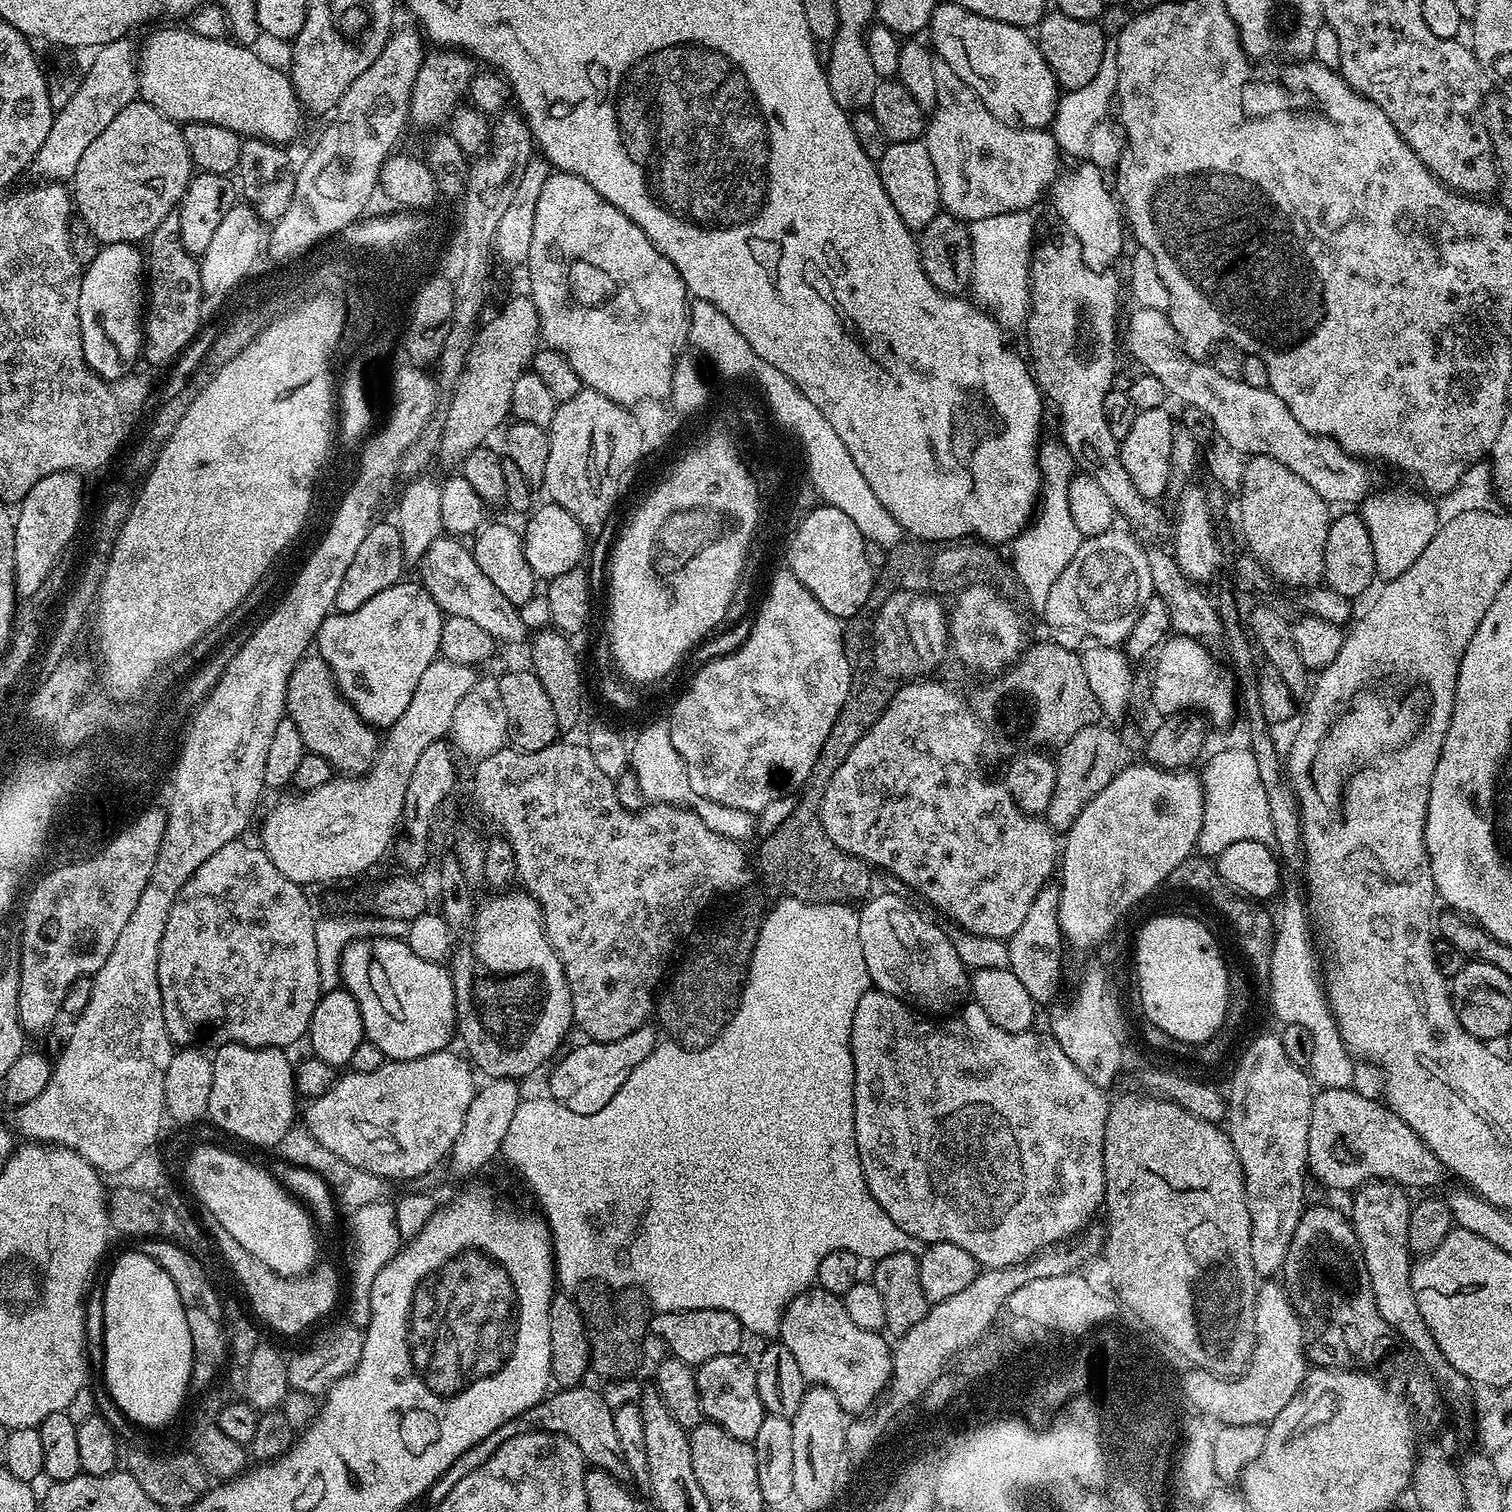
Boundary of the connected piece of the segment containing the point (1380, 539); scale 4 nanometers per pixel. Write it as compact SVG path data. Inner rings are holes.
M1372 494L1359 505L1359 515L1363 516L1366 522L1370 542L1374 548L1376 571L1381 577L1384 576L1385 581L1390 581L1398 574L1405 572L1420 557L1422 550L1426 550L1430 538L1434 538L1438 527L1436 508L1431 504L1433 503L1431 499L1420 496L1375 496Z

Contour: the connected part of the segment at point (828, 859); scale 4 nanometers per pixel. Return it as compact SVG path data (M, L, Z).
M868 672L852 676L850 694L846 694L846 702L842 702L842 710L838 710L838 718L830 730L830 738L826 738L818 754L818 762L814 762L814 770L810 770L795 797L793 813L776 830L760 840L760 872L776 887L773 889L783 895L806 903L847 904L860 899L863 901L873 891L873 869L866 861L830 842L820 821L820 807L822 794L834 770L846 762L846 754L850 754L858 738L862 738L866 730L874 726L876 712L884 708L884 700L888 700L888 696L884 696L884 684L876 684Z

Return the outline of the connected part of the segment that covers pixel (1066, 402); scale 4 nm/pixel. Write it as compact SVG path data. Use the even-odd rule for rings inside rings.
M1067 230L1061 233L1061 236L1052 236L1049 240L1042 241L1037 246L1036 253L1031 253L1030 256L1028 283L1032 289L1032 307L1028 314L1026 333L1028 332L1027 355L1030 357L1032 377L1047 403L1051 407L1053 404L1060 415L1058 436L1072 455L1075 467L1102 486L1103 493L1110 498L1115 511L1121 517L1124 515L1145 541L1167 541L1173 535L1169 515L1164 514L1156 500L1138 494L1134 482L1130 482L1130 474L1126 474L1126 466L1122 466L1120 461L1120 441L1114 438L1114 434L1110 434L1110 426L1106 426L1104 417L1106 394L1113 391L1112 379L1116 376L1116 311L1120 308L1121 281L1120 284L1116 281L1112 270L1101 270L1085 264L1084 251L1078 238L1074 238Z

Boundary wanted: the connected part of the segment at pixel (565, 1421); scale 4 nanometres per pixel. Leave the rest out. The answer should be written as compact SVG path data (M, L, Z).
M584 1387L560 1388L556 1390L556 1393L553 1391L551 1394L545 1395L544 1399L530 1410L518 1414L518 1418L510 1418L510 1422L502 1422L502 1426L498 1426L498 1430L486 1434L486 1438L482 1438L482 1442L474 1442L474 1446L470 1446L470 1450L464 1451L451 1464L450 1470L446 1470L446 1474L442 1474L442 1478L438 1478L438 1482L434 1482L434 1486L430 1486L426 1497L427 1503L430 1502L429 1505L432 1506L442 1503L446 1494L450 1494L450 1490L454 1490L454 1486L458 1486L458 1482L462 1482L462 1478L466 1478L466 1474L478 1470L478 1466L482 1466L482 1462L486 1462L498 1451L498 1446L502 1446L502 1442L510 1442L510 1438L518 1438L518 1434L530 1434L531 1432L553 1432L559 1436L570 1438L570 1442L574 1442L574 1446L578 1446L578 1450L582 1450L585 1461L592 1468L600 1468L603 1472L608 1472L617 1478L627 1477L629 1470L626 1466L626 1458L622 1454L622 1446L618 1442L618 1433L614 1430L614 1409L603 1401L603 1394L600 1390Z

